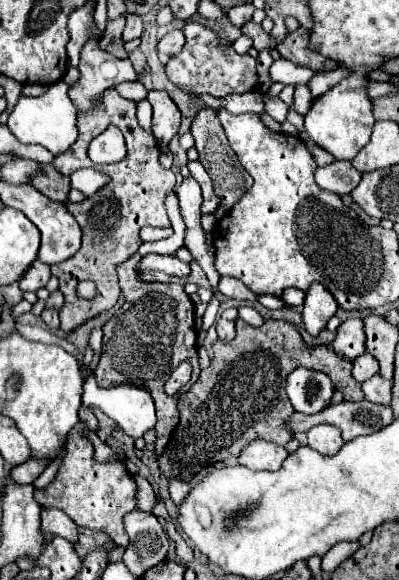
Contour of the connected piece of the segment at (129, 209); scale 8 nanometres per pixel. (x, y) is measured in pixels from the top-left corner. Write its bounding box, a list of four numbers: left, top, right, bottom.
[52,89,176,333]

